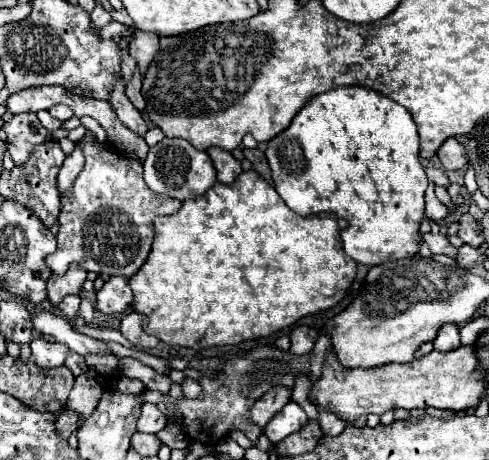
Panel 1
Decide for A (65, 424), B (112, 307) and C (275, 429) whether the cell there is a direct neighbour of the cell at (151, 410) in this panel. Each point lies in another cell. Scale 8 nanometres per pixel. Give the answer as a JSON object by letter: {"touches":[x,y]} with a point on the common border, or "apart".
{"A":"apart","B":"apart","C":"apart"}

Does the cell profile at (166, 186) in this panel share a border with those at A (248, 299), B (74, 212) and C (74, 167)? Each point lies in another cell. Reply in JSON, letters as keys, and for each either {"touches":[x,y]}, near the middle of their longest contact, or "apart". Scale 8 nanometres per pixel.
{"A":{"touches":[200,195]},"B":{"touches":[153,190]},"C":"apart"}

